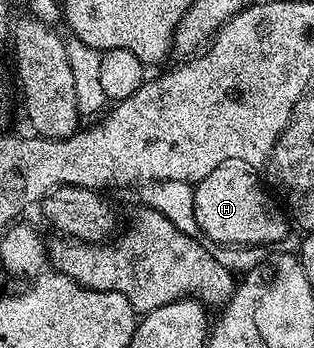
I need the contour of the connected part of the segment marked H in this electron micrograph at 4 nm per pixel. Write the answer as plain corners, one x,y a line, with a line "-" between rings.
241,157
221,162
194,187
196,227
219,246
258,247
281,244
290,235
290,219
266,187
261,188
256,169

